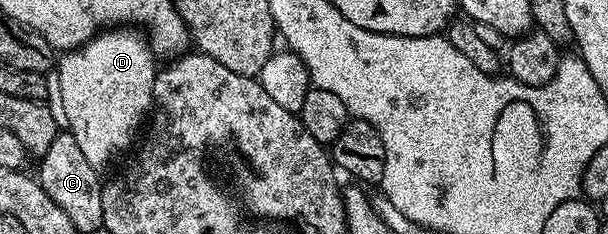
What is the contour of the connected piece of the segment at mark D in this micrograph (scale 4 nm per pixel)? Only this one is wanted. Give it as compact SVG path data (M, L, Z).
M113 27L104 29L93 38L89 40L83 47L78 47L74 51L65 52L58 61L56 72L58 71L58 93L60 95L60 105L62 113L69 125L69 134L73 135L76 139L76 145L83 151L84 157L87 158L88 163L93 167L103 168L104 164L112 160L118 153L128 148L133 141L140 125L145 124L151 109L153 108L154 99L154 83L155 77L158 72L158 64L156 65L154 58L156 58L153 47L150 45L149 40L139 31L132 27Z

